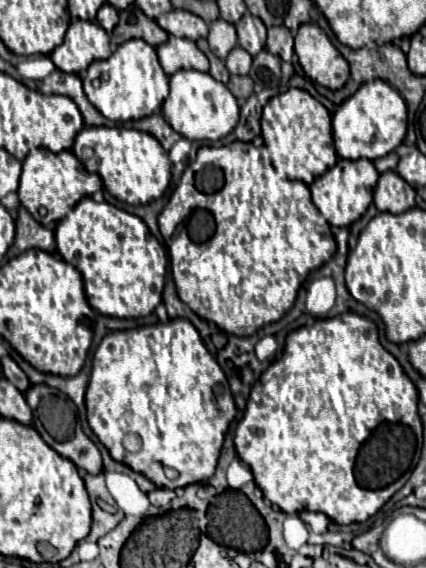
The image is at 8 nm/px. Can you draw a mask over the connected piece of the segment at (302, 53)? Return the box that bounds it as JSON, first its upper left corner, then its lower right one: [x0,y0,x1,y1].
[295,22,349,90]

